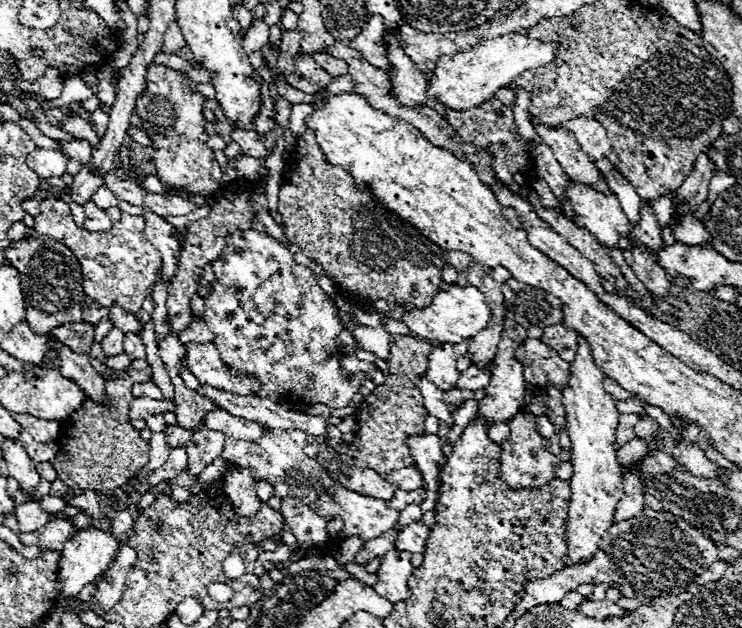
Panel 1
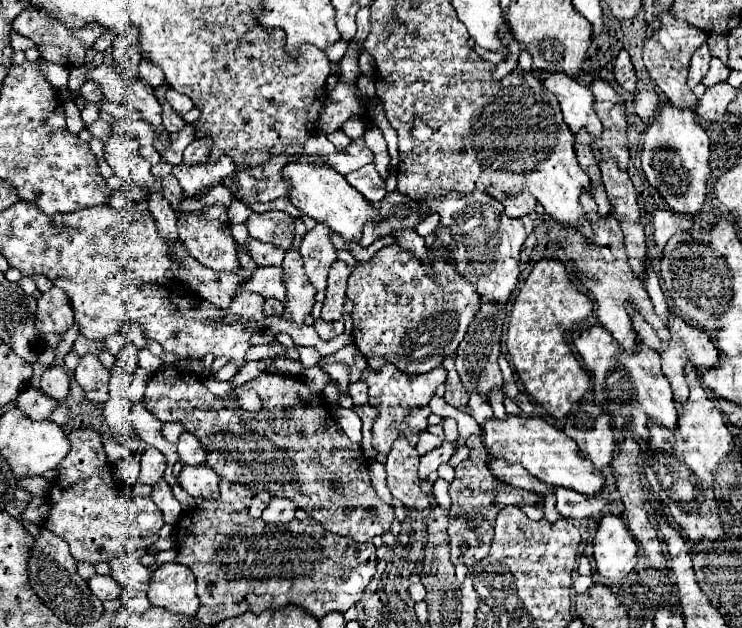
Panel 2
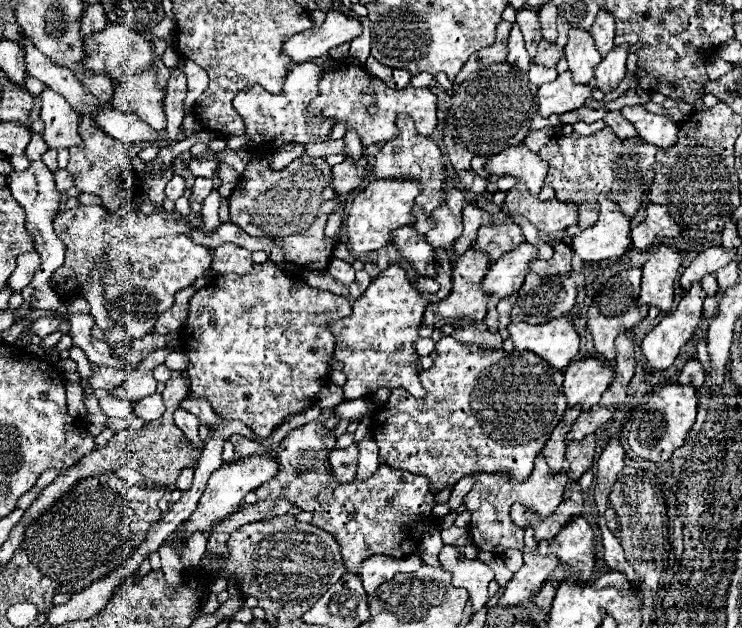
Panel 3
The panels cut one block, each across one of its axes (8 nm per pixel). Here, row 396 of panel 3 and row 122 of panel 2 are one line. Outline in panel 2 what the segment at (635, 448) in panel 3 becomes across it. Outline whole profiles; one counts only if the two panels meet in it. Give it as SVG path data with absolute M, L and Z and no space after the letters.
M664 102L658 108L658 114L652 120L646 120L648 128L644 132L644 144L642 144L642 170L648 178L648 182L664 196L668 206L674 212L680 214L700 214L706 198L706 180L710 174L710 140L704 128L698 124L694 110L690 108L676 108L670 102Z

